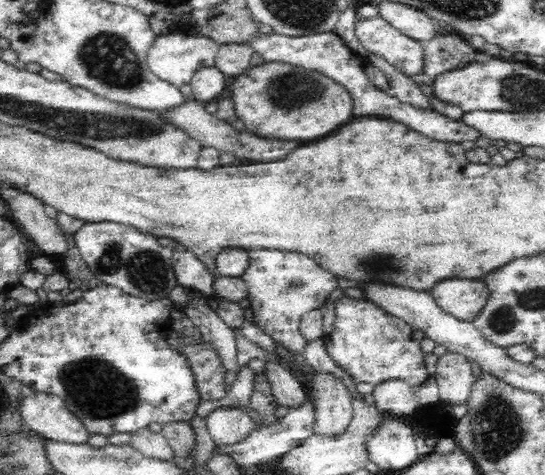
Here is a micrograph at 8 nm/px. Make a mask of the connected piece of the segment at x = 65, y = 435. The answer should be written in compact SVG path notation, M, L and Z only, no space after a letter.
M35 392L31 396L22 396L19 402L21 419L24 425L30 429L42 434L46 439L55 442L64 442L67 444L87 443L90 434L85 425L81 423L75 414L72 414L65 405L65 402L55 394Z

